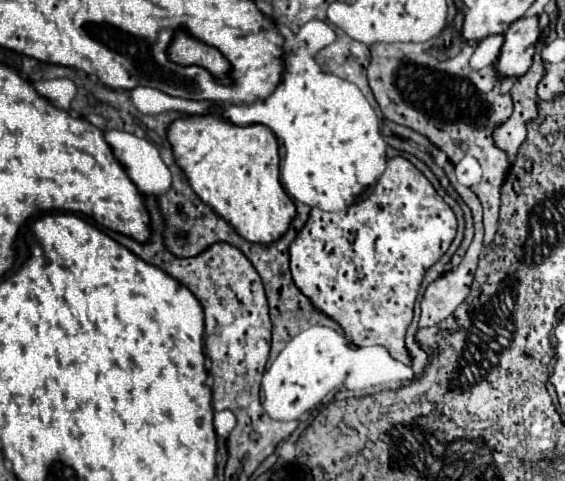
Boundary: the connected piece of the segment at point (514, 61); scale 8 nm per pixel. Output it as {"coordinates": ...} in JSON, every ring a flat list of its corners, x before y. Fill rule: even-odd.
{"coordinates":[[521,17,505,33,505,43,497,59,497,71,505,77,519,77,529,71,535,47,541,37,539,17]]}

